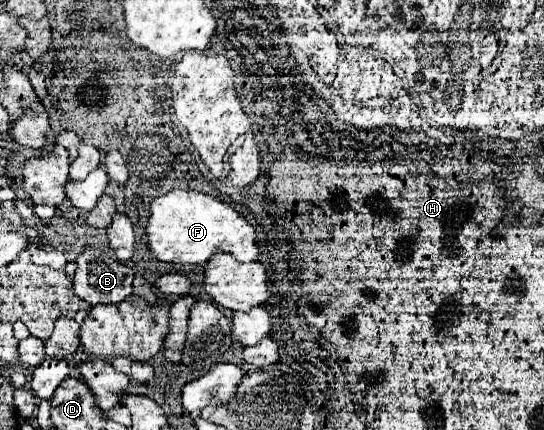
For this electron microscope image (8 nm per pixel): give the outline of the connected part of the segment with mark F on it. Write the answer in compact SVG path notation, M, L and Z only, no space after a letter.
M173 189L155 197L149 205L149 219L145 223L147 247L159 261L199 265L215 253L231 253L241 263L257 261L259 247L255 243L255 229L231 205L197 191Z

